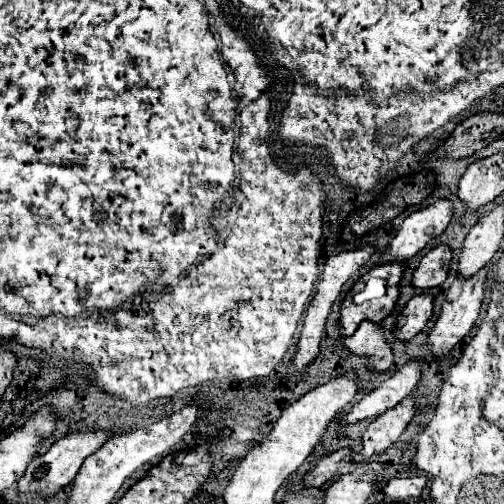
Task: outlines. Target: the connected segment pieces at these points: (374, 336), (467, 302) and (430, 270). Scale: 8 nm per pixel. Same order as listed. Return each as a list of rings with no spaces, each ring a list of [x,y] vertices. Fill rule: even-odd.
[[[363,322],[357,332],[343,340],[343,346],[349,354],[367,358],[367,370],[373,374],[385,372],[393,362],[393,352],[385,342],[385,336],[379,324]]]
[[[487,266],[483,270],[479,270],[471,280],[461,280],[457,278],[447,294],[445,294],[445,302],[441,304],[441,314],[433,326],[433,330],[427,334],[427,348],[429,352],[435,356],[435,358],[443,358],[447,356],[455,346],[459,346],[463,342],[463,338],[471,332],[475,320],[479,318],[479,310],[481,310],[481,300],[485,296],[483,292],[483,284],[485,284],[485,278],[487,278]]]
[[[435,246],[431,248],[415,268],[411,276],[411,286],[413,288],[435,288],[445,282],[447,272],[449,272],[449,262],[451,262],[451,248],[449,246]]]

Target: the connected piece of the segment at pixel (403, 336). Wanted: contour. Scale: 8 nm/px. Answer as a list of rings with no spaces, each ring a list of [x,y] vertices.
[[[429,294],[413,296],[397,316],[397,324],[393,328],[395,338],[407,342],[413,336],[417,336],[425,328],[431,314],[433,314],[433,296]]]

